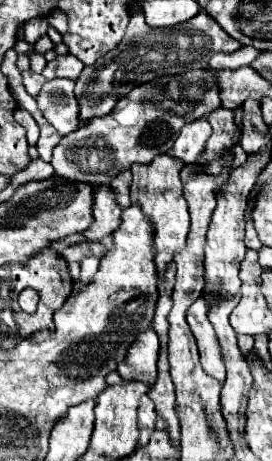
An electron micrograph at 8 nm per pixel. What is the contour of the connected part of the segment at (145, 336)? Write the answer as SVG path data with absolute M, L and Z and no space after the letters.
M153 329L139 333L133 347L129 347L127 357L119 363L117 371L125 381L143 381L153 385L157 379L157 357L159 357L159 339Z

